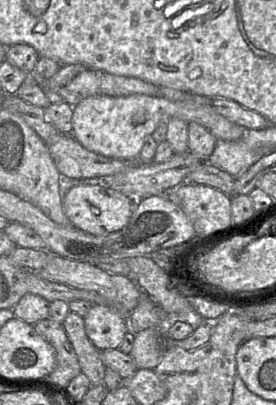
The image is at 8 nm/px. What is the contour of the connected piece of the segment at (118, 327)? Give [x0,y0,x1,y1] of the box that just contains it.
[83,304,127,351]

